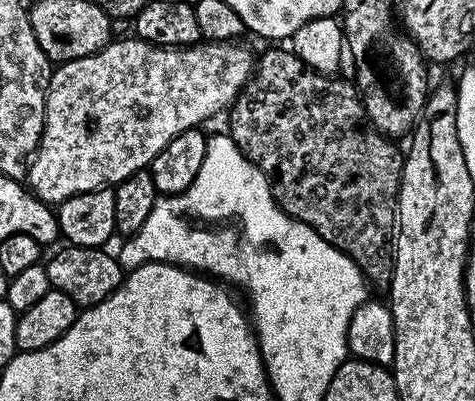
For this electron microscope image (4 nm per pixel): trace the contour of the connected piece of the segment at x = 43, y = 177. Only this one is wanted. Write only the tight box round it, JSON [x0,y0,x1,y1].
[28,37,256,205]

